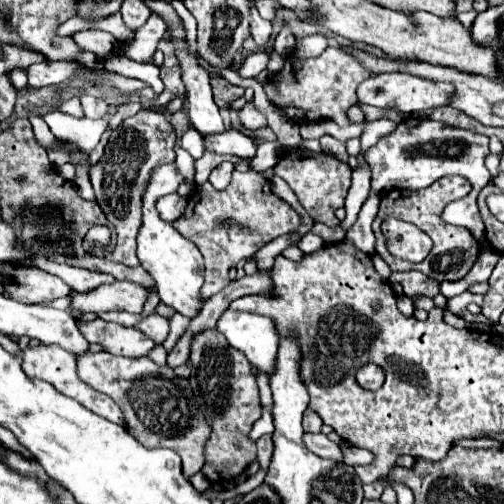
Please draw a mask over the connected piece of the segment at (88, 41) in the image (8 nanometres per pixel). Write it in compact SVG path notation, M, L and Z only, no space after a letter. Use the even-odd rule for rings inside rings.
M80 30L72 38L82 50L90 50L104 60L118 56L120 48L122 48L120 42L112 34L102 32L102 30Z

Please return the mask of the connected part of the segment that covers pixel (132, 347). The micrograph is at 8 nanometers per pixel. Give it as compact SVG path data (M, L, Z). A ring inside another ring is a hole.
M96 318L96 322L76 320L76 324L88 342L98 342L112 354L138 358L146 356L156 346L138 328L120 326L114 322L102 322L100 318Z

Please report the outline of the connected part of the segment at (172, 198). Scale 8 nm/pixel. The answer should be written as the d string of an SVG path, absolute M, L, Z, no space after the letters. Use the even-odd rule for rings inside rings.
M168 194L156 202L156 208L158 208L158 214L166 222L174 222L176 218L182 216L182 210L186 208L186 198L182 198L178 194Z

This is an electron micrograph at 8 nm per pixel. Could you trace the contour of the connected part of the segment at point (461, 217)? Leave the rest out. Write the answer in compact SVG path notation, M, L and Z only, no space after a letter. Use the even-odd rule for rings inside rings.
M406 118L396 126L396 130L384 138L380 138L368 152L366 152L366 162L372 170L372 194L369 194L366 202L360 209L357 220L346 232L346 236L368 256L376 254L376 240L372 230L372 223L378 212L379 205L374 205L374 200L378 198L376 192L381 189L387 191L393 189L418 190L428 188L434 184L438 178L444 174L460 174L466 180L470 180L472 190L468 196L462 200L453 201L446 206L442 212L442 219L450 224L464 226L472 232L472 236L478 242L484 242L484 222L478 212L476 198L480 190L490 182L490 172L484 166L484 158L488 156L488 136L462 130L462 128L450 128L444 126L442 122L434 122L428 118Z

